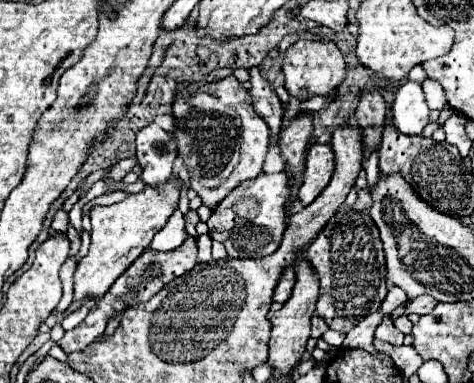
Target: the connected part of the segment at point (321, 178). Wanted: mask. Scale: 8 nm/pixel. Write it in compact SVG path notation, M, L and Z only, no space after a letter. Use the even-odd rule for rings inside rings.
M313 143L307 151L305 159L305 173L303 183L299 187L299 201L303 205L309 205L315 201L315 197L329 185L331 175L335 171L335 155L331 145L319 145Z

